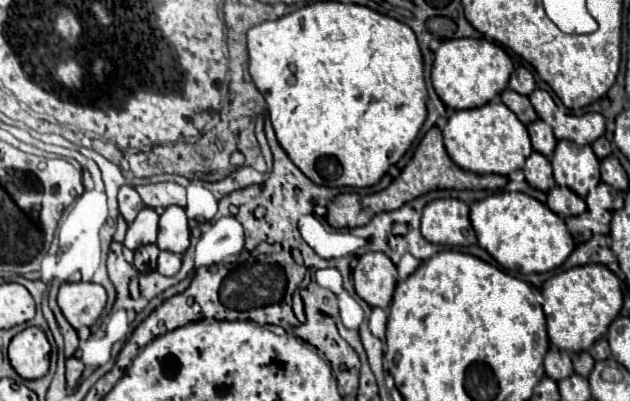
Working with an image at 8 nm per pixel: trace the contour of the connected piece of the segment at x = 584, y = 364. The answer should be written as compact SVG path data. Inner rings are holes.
M574 352L572 354L572 364L574 364L574 372L580 376L588 376L592 366L594 366L594 358L588 352Z

